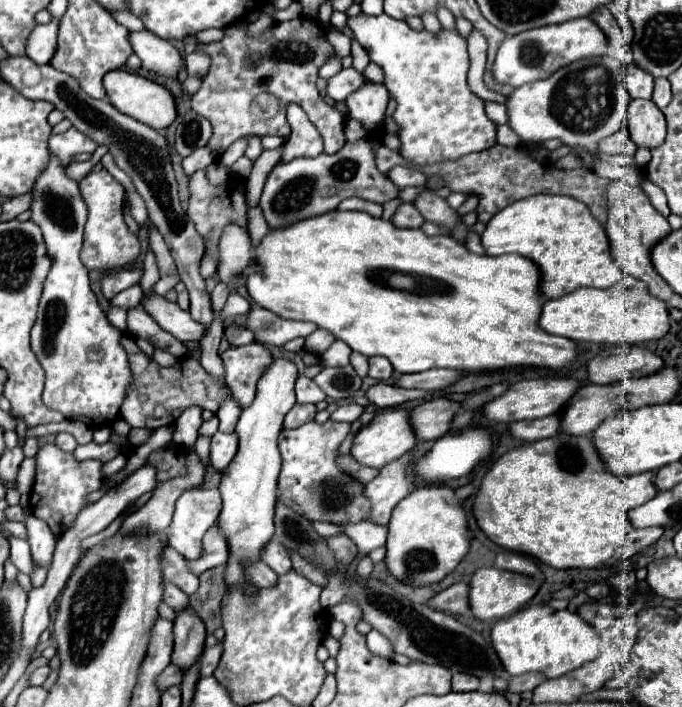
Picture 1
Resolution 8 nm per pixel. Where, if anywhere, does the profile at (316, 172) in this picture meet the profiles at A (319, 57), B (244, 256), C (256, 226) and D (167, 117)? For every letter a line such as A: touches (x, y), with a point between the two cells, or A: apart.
A: touches (335, 152)
B: apart
C: touches (264, 217)
D: apart

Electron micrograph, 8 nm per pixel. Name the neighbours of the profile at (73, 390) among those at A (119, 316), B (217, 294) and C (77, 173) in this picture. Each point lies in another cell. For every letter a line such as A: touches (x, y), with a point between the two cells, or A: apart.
A: touches (113, 325)
B: apart
C: touches (69, 177)

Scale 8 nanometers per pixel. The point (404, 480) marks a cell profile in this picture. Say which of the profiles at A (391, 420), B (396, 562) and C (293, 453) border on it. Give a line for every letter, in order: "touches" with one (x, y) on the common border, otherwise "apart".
A: touches (395, 459)
B: touches (397, 504)
C: touches (367, 500)

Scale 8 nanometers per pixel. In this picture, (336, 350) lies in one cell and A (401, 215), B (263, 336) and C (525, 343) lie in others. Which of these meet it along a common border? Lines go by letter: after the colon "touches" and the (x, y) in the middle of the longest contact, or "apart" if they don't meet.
A: apart
B: apart
C: touches (345, 344)

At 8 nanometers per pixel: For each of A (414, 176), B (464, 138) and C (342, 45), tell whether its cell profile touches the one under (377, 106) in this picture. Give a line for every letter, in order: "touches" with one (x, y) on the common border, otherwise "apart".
A: apart
B: touches (386, 89)
C: apart

